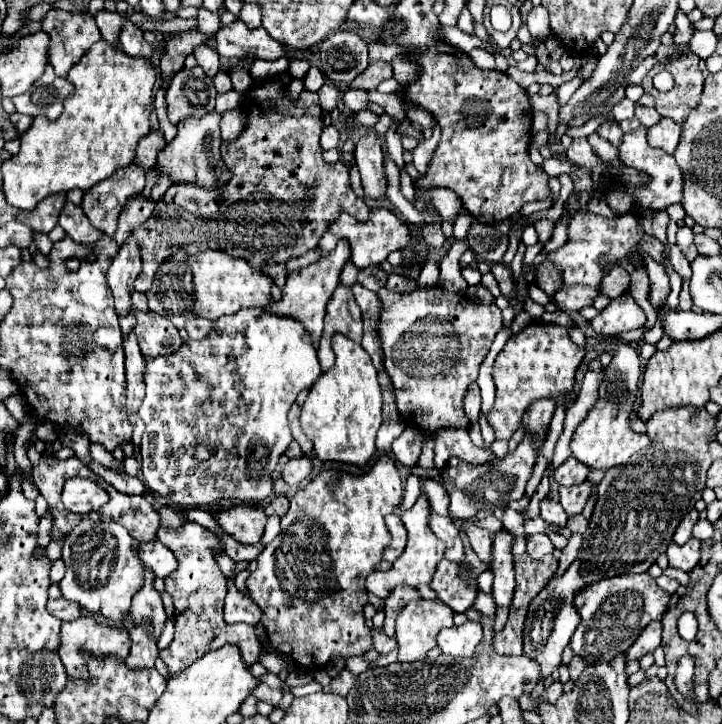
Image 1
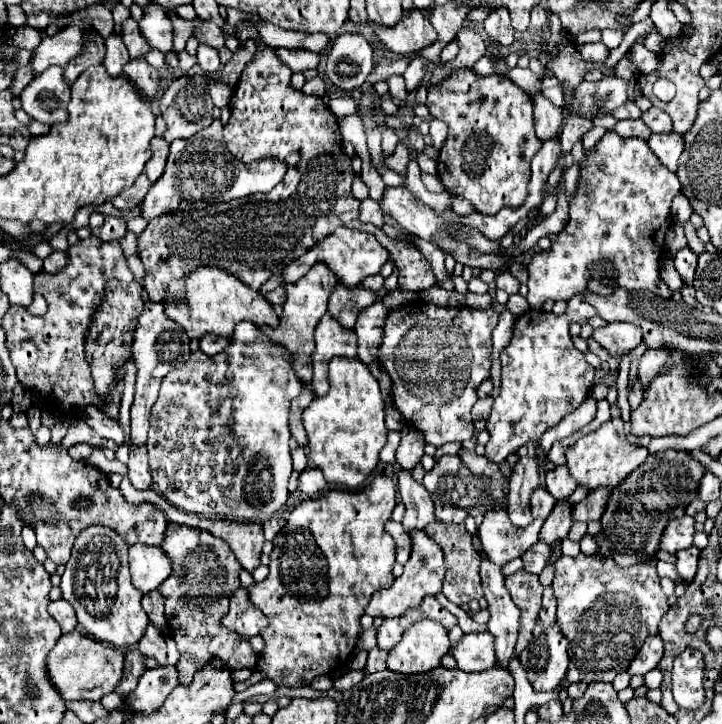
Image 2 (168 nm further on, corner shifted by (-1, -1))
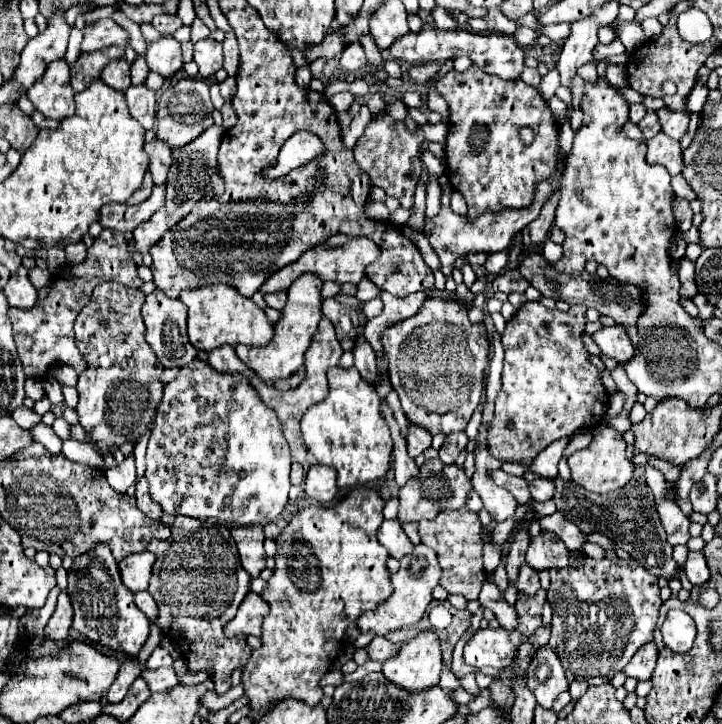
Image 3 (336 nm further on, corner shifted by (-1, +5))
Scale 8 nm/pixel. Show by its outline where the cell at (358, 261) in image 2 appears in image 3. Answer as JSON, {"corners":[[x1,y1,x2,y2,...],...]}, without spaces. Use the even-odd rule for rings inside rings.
{"corners":[[332,236,324,246,320,248,314,248,314,250,308,250,306,254,302,254,296,262,292,262,290,266,284,266,282,270,278,270,278,274,272,274,262,286,260,286,260,292,262,294,270,294,270,292,280,292,280,290,288,290,290,284,306,274,306,272,312,272,316,274,322,282,326,280,334,280,338,284,344,284,344,282,352,282,352,284,358,284,364,276,364,270,368,264,372,264,374,260,378,258,378,246,370,244,370,240,366,238,346,238,346,236]]}

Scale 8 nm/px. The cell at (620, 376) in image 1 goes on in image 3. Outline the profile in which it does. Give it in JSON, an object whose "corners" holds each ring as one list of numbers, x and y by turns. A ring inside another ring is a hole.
{"corners":[[602,426,600,432,594,434,590,446,586,450,574,452,568,458,568,464,572,470,572,480,576,484,580,484,582,488,596,492,596,494,604,494,604,492,626,486,632,480,632,472,634,472,632,462,628,462,628,458,626,458,626,442,624,442,622,434,612,430,610,426]]}

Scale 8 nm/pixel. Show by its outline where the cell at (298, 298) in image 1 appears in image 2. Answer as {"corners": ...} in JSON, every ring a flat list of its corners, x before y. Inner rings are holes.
{"corners":[[316,262,306,276,302,276,298,282,290,282,284,284,288,300,284,304,284,312,280,316,280,324,276,328,270,326,262,326,262,330,266,334,270,334,270,338,278,344,282,344,284,348,288,348,288,352,294,356,294,364,296,364,296,372,298,376,310,386,312,382,312,352,314,352,314,330,316,324,320,322,320,318,326,314,328,308,328,298,330,292,334,290,338,282,338,276,328,268,326,262]]}

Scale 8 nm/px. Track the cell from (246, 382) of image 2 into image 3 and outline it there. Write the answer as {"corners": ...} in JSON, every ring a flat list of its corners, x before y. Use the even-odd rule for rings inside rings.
{"corners":[[196,360,194,364,196,364,194,370,190,370,190,366,186,366,180,370,176,380,166,384,162,404,158,406,154,430,152,430,152,436,148,442,148,452,146,452,146,480,150,484,152,502,156,502,162,508,162,512,166,512,170,516,190,516,190,518,198,518,198,520,214,518,218,522,228,522,232,526,248,526,248,524,264,526,268,522,274,522,282,514,282,510,288,502,288,490,290,490,290,450,282,436,282,428,280,428,276,414,262,404,256,390,240,374,218,374,212,366,208,366,200,360]]}

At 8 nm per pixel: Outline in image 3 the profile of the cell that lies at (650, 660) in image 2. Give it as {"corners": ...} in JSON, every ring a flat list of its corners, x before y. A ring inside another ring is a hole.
{"corners":[[654,642,642,646,642,650,638,650,634,654,634,658,630,660,628,666,624,666,624,674,634,678,634,680,648,680,654,672,656,666,656,656,658,656,658,648]]}

